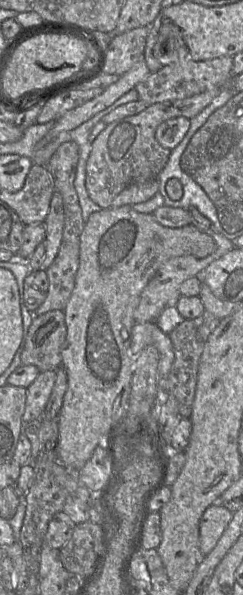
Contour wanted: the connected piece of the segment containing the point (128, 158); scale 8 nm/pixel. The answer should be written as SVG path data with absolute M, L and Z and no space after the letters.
M214 90L181 100L152 104L136 115L106 125L91 144L85 183L89 197L102 209L110 208L115 197L130 184L157 179L171 154L171 150L162 147L156 140L157 127L175 117L196 117L220 93L221 90Z

